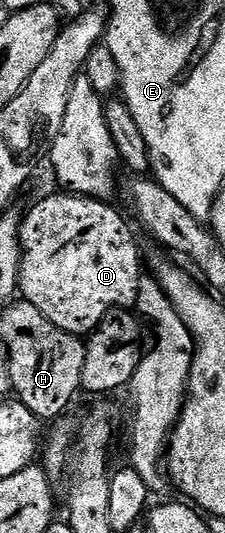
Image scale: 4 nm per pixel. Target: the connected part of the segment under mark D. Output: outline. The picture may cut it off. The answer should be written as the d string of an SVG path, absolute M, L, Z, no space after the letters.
M59 194L34 204L23 216L18 291L46 321L71 335L87 337L106 313L135 304L142 278L140 247L111 202Z

